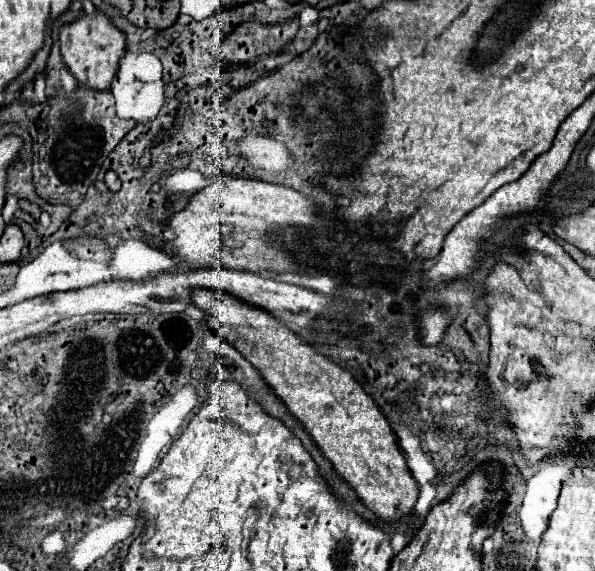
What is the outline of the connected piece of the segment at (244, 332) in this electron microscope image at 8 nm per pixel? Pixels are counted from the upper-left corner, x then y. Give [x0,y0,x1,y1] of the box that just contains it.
[192,290,418,520]

